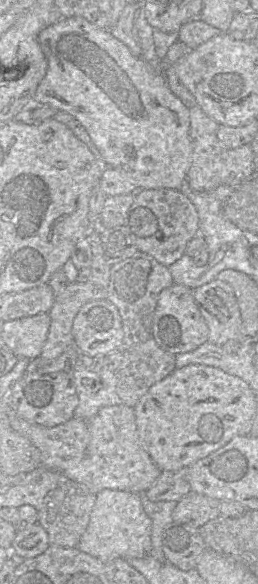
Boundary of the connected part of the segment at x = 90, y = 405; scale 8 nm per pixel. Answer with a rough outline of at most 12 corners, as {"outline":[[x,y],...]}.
{"outline":[[104,366],[74,367],[78,405],[73,418],[89,419],[121,403],[116,375]]}

